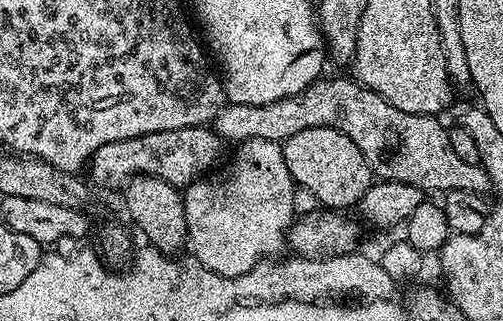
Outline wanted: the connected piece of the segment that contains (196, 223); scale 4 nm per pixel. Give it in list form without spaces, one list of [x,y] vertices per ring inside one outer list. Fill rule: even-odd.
[[[252,139],[241,142],[235,149],[238,150],[231,155],[226,166],[223,164],[217,171],[199,177],[191,185],[185,186],[182,193],[189,256],[214,277],[244,277],[249,269],[263,259],[278,255],[274,253],[287,248],[290,227],[296,220],[293,211],[296,186],[288,171],[288,163],[284,163],[281,144],[268,139]]]

